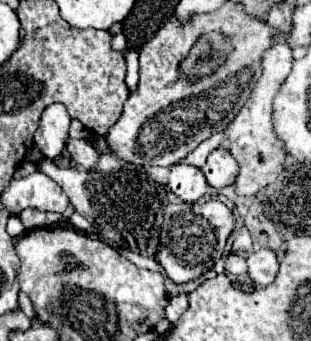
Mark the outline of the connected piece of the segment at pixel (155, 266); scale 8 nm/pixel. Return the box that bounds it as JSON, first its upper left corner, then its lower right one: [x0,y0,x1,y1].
[117,248,166,276]

